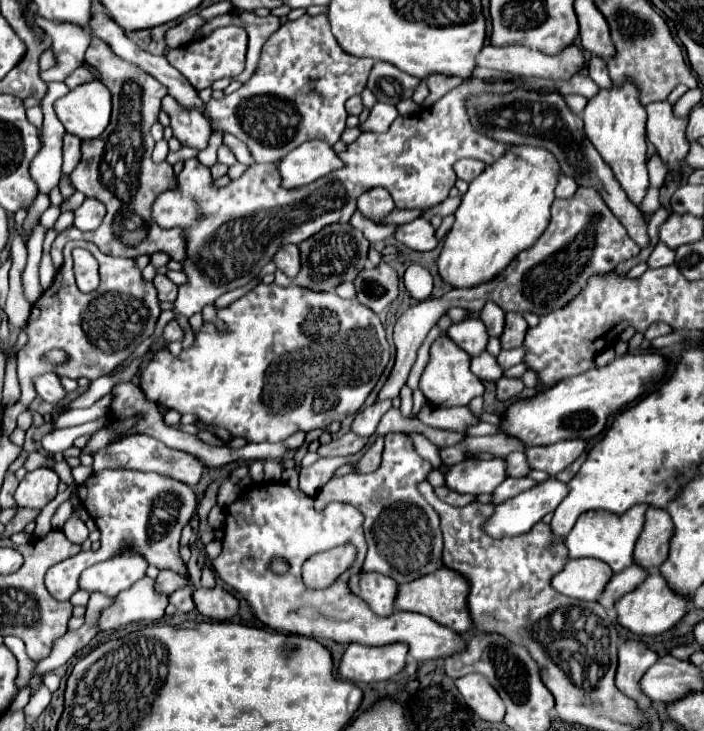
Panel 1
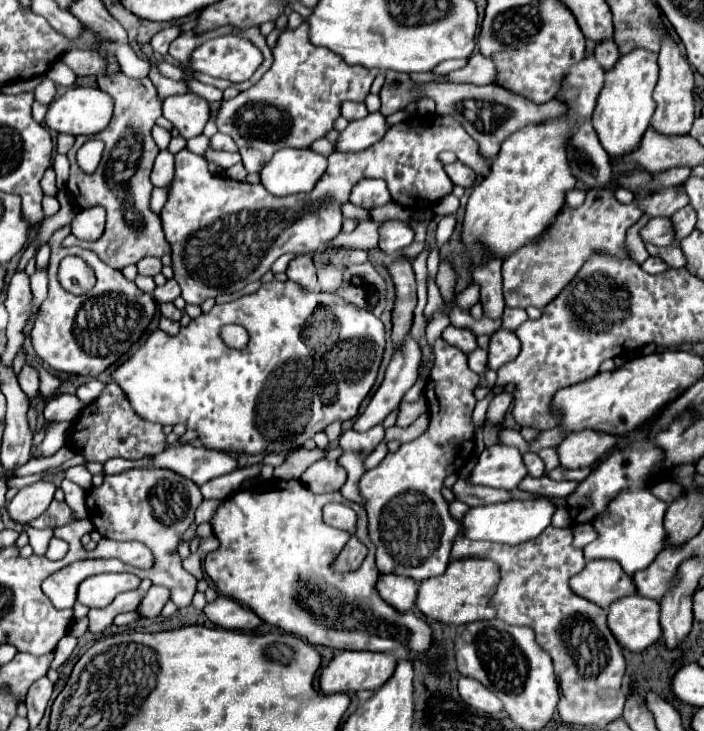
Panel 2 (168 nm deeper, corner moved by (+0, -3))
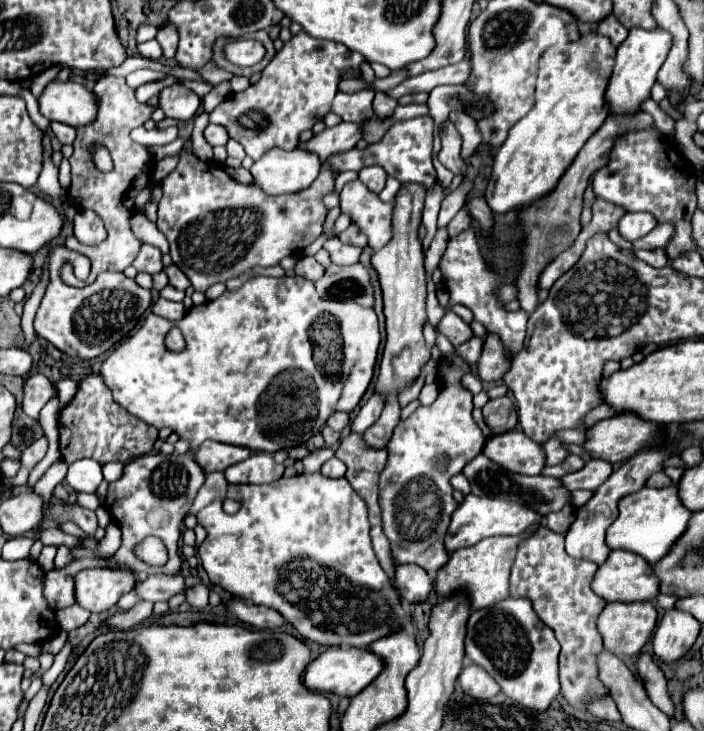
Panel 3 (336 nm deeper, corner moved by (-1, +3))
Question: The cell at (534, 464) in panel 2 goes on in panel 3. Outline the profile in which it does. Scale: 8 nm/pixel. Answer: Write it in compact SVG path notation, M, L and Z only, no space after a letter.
M560 438L548 440L548 444L544 444L544 452L548 454L548 466L564 462L564 458L570 454L568 448L566 448L566 444Z

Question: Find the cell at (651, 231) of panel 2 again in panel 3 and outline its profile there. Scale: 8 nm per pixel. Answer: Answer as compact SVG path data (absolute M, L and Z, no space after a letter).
M646 212L642 214L624 214L620 224L618 224L618 232L622 238L634 242L640 236L646 236L658 222L654 220L654 216L648 216Z

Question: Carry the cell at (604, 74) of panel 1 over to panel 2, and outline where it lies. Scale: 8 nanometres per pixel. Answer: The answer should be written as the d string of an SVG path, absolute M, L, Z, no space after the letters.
M611 40L611 42L601 42L601 44L595 48L595 60L601 64L601 68L603 68L605 72L609 72L609 70L615 66L617 58L619 58L619 54L617 54L617 46L615 46L613 40Z

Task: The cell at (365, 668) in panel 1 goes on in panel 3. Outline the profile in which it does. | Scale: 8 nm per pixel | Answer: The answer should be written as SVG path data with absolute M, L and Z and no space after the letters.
M328 648L312 660L304 672L304 686L316 692L330 692L336 696L356 696L382 672L382 658L366 648Z

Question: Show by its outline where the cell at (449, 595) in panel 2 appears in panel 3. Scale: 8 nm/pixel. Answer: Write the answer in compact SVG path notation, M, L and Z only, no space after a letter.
M540 522L532 524L528 530L524 530L518 536L492 536L492 538L480 540L474 546L452 552L448 564L444 568L440 568L434 578L434 590L440 596L452 596L454 592L462 590L468 594L474 610L488 608L488 606L496 604L498 600L508 598L510 596L510 568L514 564L518 544L524 538L532 536L538 528L540 528Z

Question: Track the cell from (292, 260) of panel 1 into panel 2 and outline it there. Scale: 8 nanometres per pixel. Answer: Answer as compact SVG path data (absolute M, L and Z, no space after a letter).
M297 256L289 262L287 266L287 278L297 282L299 286L307 288L307 290L317 290L317 274L315 274L315 264L311 260L311 256Z

